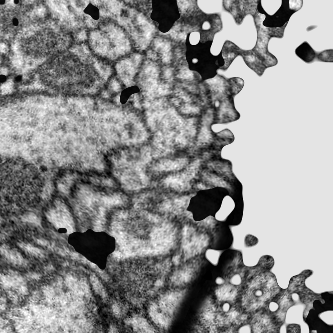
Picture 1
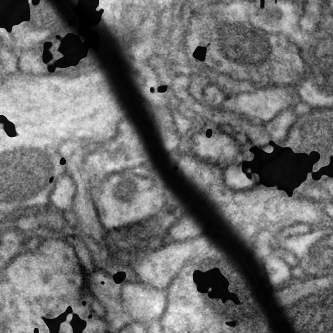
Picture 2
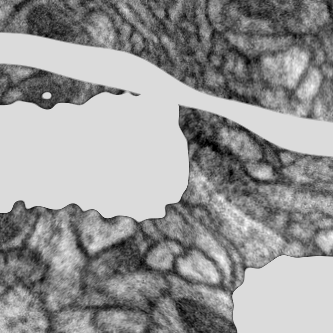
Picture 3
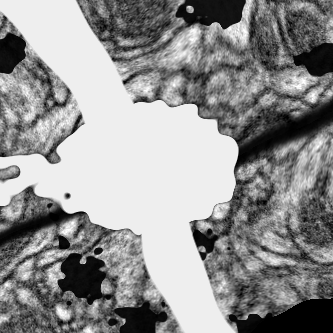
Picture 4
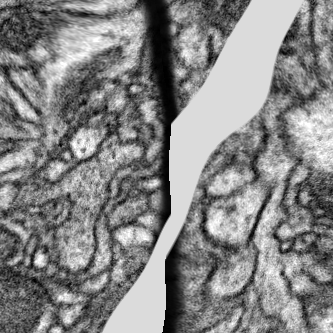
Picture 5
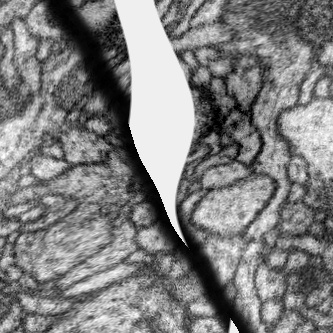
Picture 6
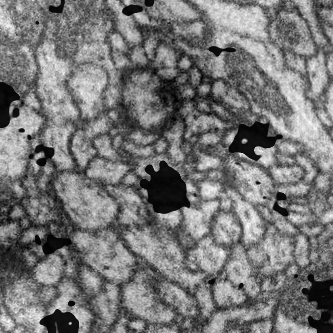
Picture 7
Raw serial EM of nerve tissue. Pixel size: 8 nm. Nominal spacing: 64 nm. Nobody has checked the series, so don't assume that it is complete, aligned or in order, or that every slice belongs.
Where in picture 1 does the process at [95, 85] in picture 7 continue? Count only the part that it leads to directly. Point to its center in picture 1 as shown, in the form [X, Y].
[108, 43]

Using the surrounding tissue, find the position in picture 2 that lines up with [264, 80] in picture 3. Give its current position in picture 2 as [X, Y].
[241, 112]

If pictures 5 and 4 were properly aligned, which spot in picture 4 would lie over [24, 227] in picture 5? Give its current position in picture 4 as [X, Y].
[96, 332]

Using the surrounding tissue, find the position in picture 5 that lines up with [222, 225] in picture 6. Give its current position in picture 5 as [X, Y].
[237, 232]

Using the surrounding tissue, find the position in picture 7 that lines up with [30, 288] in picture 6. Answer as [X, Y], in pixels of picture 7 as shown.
[272, 289]

